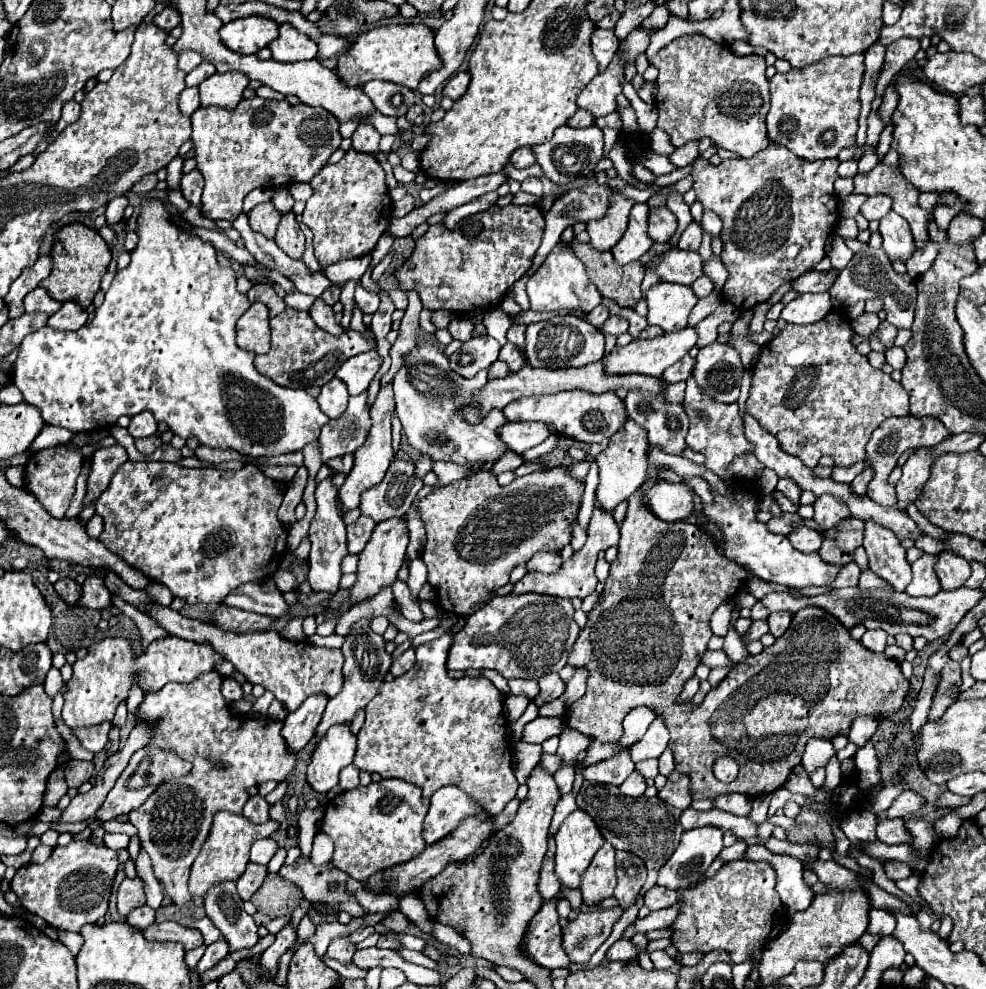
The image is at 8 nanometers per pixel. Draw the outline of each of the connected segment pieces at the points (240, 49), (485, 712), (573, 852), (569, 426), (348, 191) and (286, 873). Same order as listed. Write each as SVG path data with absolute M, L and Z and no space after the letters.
M251 15L235 19L221 27L221 41L241 55L253 55L259 49L267 47L273 39L279 37L279 25L273 19Z
M441 635L439 639L415 647L417 659L413 669L409 669L401 677L395 677L391 683L381 685L379 695L365 707L365 723L357 735L357 751L353 763L361 771L413 783L423 789L425 797L431 797L433 791L441 787L455 785L483 803L493 815L497 815L515 797L515 791L519 787L511 767L511 747L505 741L505 695L497 691L495 685L485 677L451 679L445 669L451 641L453 635Z
M581 809L573 811L559 827L555 843L555 875L559 877L561 887L579 889L581 875L603 845L603 837L595 821Z
M561 391L553 395L539 395L539 397L523 397L521 401L513 401L503 409L507 421L543 421L549 425L553 435L571 437L575 441L585 443L599 443L615 435L623 423L627 421L625 403L613 391L609 393L589 393L589 391Z
M349 149L335 165L325 165L311 181L313 195L305 205L303 223L313 231L315 257L321 267L341 259L369 255L391 221L391 197L387 195L385 171L369 153Z
M301 855L295 863L283 865L281 871L279 871L279 875L285 877L287 881L293 881L295 885L299 885L301 891L303 891L303 895L305 895L305 899L309 903L313 903L313 905L319 907L319 913L347 911L351 917L357 917L357 919L367 915L367 911L359 905L359 901L355 899L355 895L347 891L347 879L349 879L349 875L343 873L343 871L339 871L339 869L335 869L335 867L331 869L329 863L325 863L325 865L313 865L311 859L307 859L307 857Z

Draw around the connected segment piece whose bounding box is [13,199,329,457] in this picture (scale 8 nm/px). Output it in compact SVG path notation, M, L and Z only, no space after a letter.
M147 199L141 207L137 235L139 235L139 243L137 243L135 251L131 251L129 267L125 267L123 271L119 271L115 275L109 291L105 293L105 301L97 309L97 315L89 327L85 325L79 331L59 331L53 327L43 327L23 339L19 357L15 361L15 371L13 371L13 381L15 381L17 389L23 393L23 399L41 409L45 423L65 427L71 433L107 429L107 427L115 425L121 415L133 417L141 411L151 411L157 421L165 421L169 425L169 429L175 435L181 435L183 439L197 437L199 443L203 443L203 445L209 445L215 449L233 449L233 451L239 451L241 455L249 455L249 457L275 457L275 455L283 455L283 453L293 453L293 451L301 451L307 443L315 441L319 437L321 427L329 421L329 417L325 417L325 413L319 409L317 401L303 389L277 387L271 379L267 379L265 375L261 375L255 369L255 365L253 365L255 353L243 351L235 345L235 323L249 309L251 303L245 295L241 295L235 289L235 279L237 279L235 271L231 267L221 267L217 263L217 251L213 249L213 245L201 241L195 235L183 233L179 225L169 221L167 207L161 201L153 201L153 199Z

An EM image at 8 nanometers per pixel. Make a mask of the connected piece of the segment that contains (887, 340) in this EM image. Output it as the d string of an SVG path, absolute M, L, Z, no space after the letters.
M881 321L881 325L879 325L879 339L881 339L881 343L883 343L887 349L893 347L895 335L897 335L897 327L889 325L887 321Z

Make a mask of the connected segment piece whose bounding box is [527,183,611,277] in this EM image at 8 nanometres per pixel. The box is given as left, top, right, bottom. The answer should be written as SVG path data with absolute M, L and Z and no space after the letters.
M583 185L577 189L571 189L567 193L563 193L561 197L555 199L551 211L547 211L545 219L545 233L543 233L543 241L541 247L537 249L535 257L533 257L533 265L527 271L527 277L533 277L533 273L539 269L539 265L545 261L545 257L551 253L551 249L557 245L561 233L577 223L583 221L587 223L589 219L599 219L605 215L607 205L611 199L611 191L607 185Z

